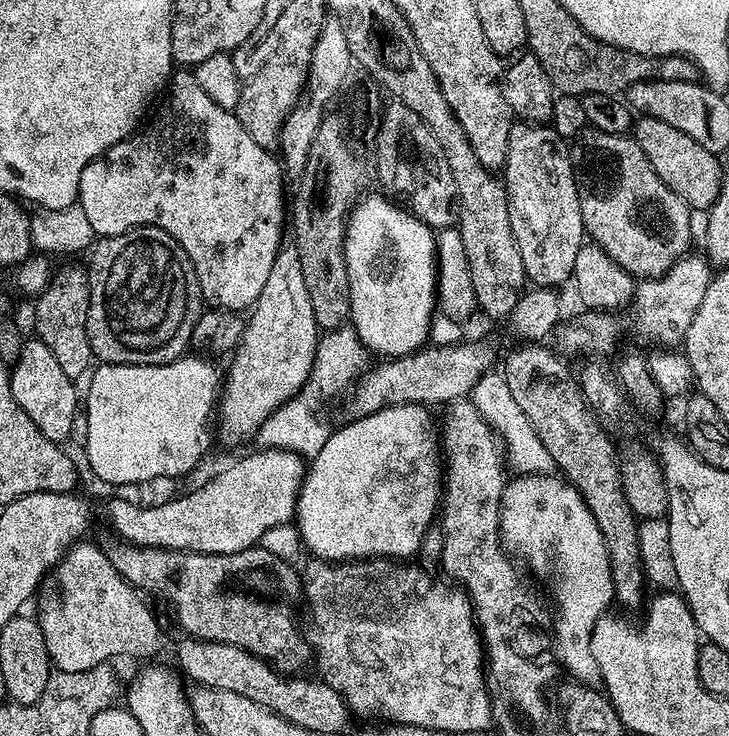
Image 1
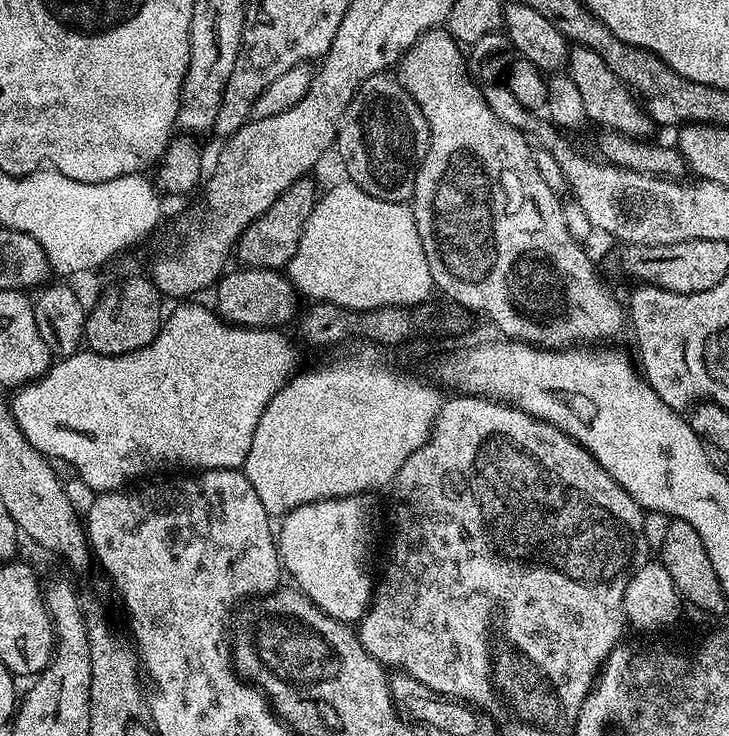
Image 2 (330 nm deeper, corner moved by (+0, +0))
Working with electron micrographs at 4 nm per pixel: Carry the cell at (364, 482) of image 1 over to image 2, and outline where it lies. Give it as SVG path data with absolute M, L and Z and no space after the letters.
M364 494L339 496L329 500L315 500L291 509L278 524L278 547L285 573L293 576L295 587L310 597L327 616L345 622L359 622L372 603L374 576L368 569L368 555L372 552L372 508Z

